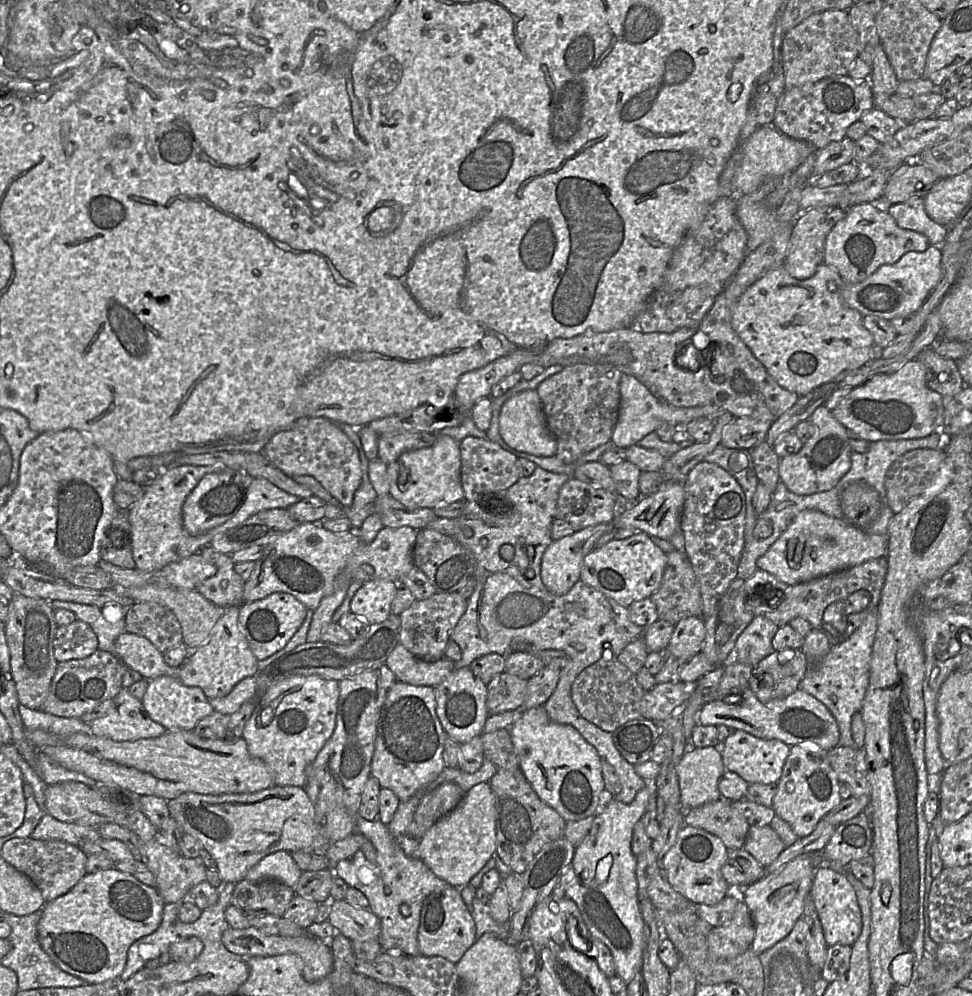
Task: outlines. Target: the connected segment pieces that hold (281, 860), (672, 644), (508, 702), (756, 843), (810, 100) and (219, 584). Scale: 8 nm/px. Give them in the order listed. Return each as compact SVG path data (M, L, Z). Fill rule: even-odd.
M281 850L264 857L249 869L245 879L251 882L275 880L294 889L301 874L302 871L293 860L291 853Z
M702 617L684 618L675 625L666 649L677 659L691 657L701 651L705 633Z
M506 671L495 677L488 686L488 715L505 711L521 710L526 695L528 680Z
M750 826L743 848L750 853L762 866L773 863L786 846L770 826Z
M831 76L800 87L785 89L777 102L773 125L783 134L805 141L819 150L833 141L846 137L849 126L861 121L862 116L874 108L873 92L869 80L855 80L849 76Z
M210 546L200 552L207 561L215 564L217 572L204 580L197 590L207 600L222 608L243 604L246 581L236 573L232 556L217 552Z

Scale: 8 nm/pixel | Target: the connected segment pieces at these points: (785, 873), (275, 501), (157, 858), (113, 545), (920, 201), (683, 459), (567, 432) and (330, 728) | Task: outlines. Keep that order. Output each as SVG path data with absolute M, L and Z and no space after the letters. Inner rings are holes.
M801 854L778 871L767 874L759 881L743 888L740 898L747 904L756 927L751 950L760 955L791 932L797 920L802 918L815 872L812 854Z
M253 478L247 492L246 500L238 512L222 525L222 532L238 526L251 516L264 511L278 508L288 509L302 499L292 495L265 478Z
M159 838L141 843L141 855L137 859L144 861L154 872L156 888L164 903L182 903L187 891L206 880L206 866L200 858L187 858L163 844Z
M119 509L108 526L100 546L100 556L101 559L121 568L136 567L127 510Z
M912 197L903 203L892 205L880 200L873 203L876 203L881 210L887 211L901 228L925 235L931 245L944 243L948 228L928 216L923 197Z
M724 411L714 420L714 429L710 438L705 442L695 442L693 445L681 448L666 460L662 473L666 480L683 479L704 457L709 454L721 441L722 431L735 417Z
M577 363L564 367L536 388L547 427L557 441L555 456L559 460L573 463L611 440L618 420L622 374L609 364Z
M317 675L290 678L259 697L242 737L249 753L270 768L275 785L305 786L306 768L316 759L335 729L338 698L339 682Z

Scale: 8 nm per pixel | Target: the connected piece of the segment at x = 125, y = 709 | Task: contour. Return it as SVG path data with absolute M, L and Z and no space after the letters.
M122 687L114 700L115 706L109 714L90 723L91 733L97 736L108 737L115 741L135 741L157 738L167 731L164 726L155 722L149 716L141 700L132 696L127 688Z

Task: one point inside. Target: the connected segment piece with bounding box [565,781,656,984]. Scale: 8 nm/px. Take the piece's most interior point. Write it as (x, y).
(605, 888)

